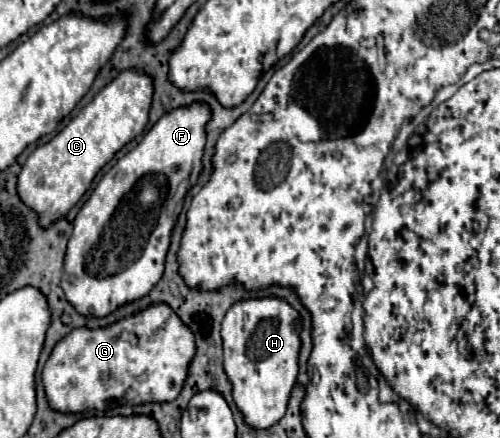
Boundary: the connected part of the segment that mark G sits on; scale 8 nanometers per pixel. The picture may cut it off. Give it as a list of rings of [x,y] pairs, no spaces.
[[[151,302],[147,308],[127,316],[127,318],[121,318],[105,328],[75,328],[71,330],[65,338],[61,338],[57,342],[57,346],[53,348],[49,360],[45,362],[43,366],[43,372],[41,372],[41,378],[43,378],[43,384],[45,384],[45,390],[47,390],[47,398],[49,398],[49,406],[57,412],[83,412],[83,410],[105,410],[109,408],[109,404],[115,404],[117,400],[125,400],[125,404],[143,404],[143,402],[169,402],[169,400],[175,400],[187,380],[187,374],[189,374],[189,364],[195,356],[195,340],[193,340],[193,332],[191,328],[173,312],[173,308],[167,304],[167,302]]]

